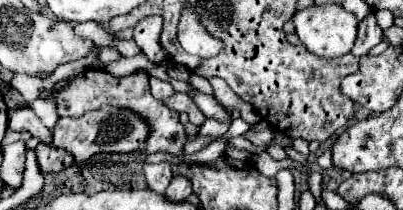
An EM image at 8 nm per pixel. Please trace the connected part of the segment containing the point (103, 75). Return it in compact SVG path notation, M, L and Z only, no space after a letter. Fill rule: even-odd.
M87 69L85 73L77 75L71 79L67 87L63 87L57 93L57 111L59 117L81 117L87 111L101 109L105 105L121 107L121 109L131 109L139 113L141 117L147 119L149 125L149 137L145 141L145 151L147 153L157 153L157 151L167 151L171 155L183 155L183 143L187 141L185 129L179 123L179 113L163 107L149 91L149 77L145 71L137 71L127 77L113 77L107 71L101 69Z

